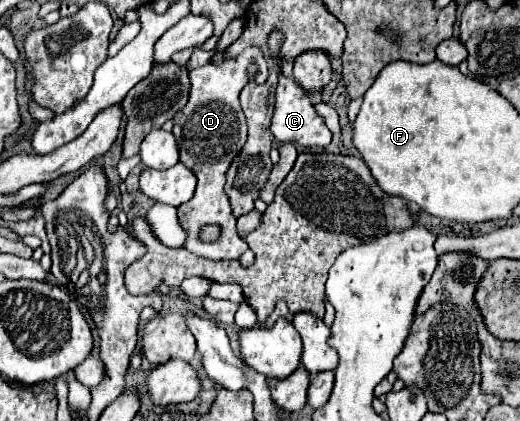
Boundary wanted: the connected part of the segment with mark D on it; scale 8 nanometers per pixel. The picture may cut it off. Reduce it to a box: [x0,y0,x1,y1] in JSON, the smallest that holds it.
[174,48,268,258]

